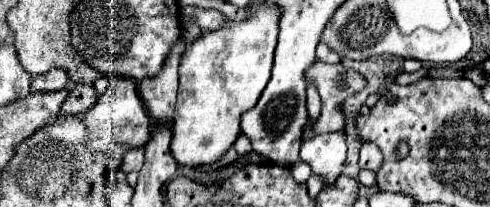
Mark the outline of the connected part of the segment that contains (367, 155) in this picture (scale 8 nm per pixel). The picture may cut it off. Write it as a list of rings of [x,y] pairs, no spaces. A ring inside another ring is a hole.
[[[364,142],[362,148],[360,148],[360,168],[378,172],[380,162],[382,162],[382,154],[380,154],[380,150],[378,150],[372,142]]]

